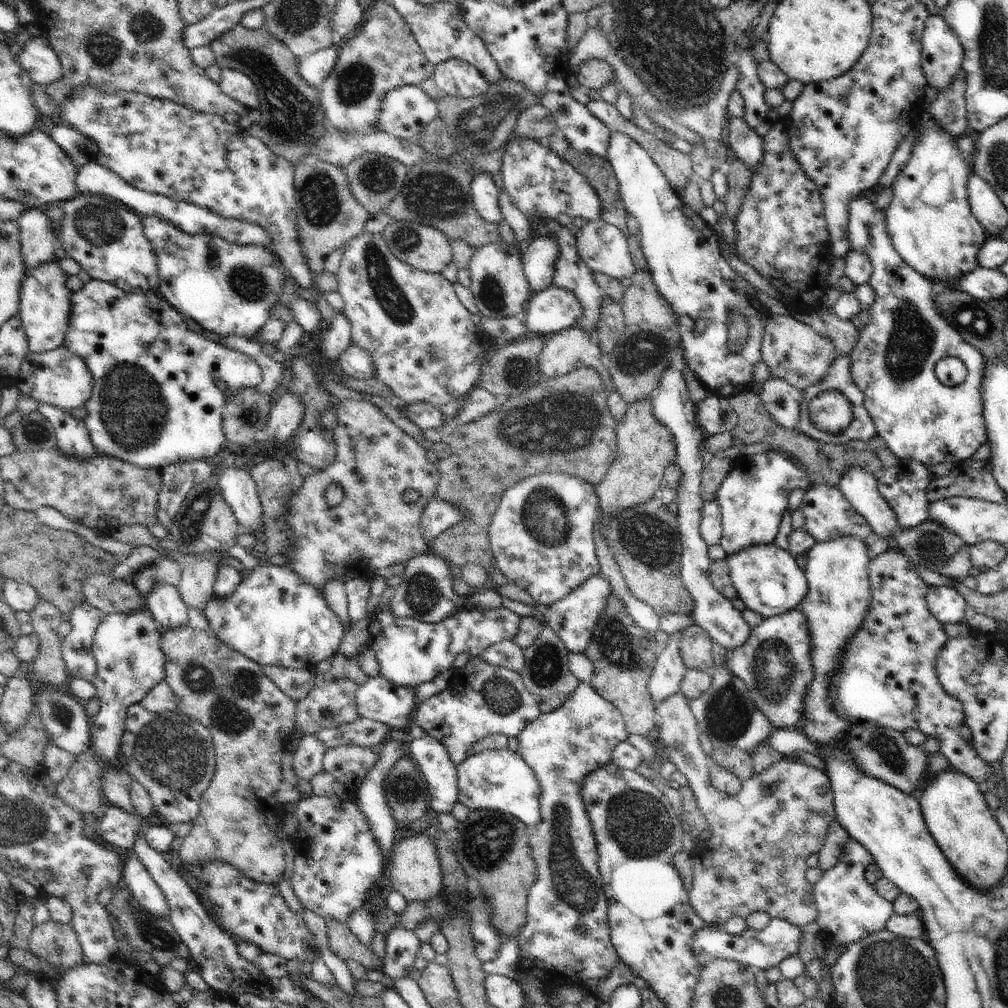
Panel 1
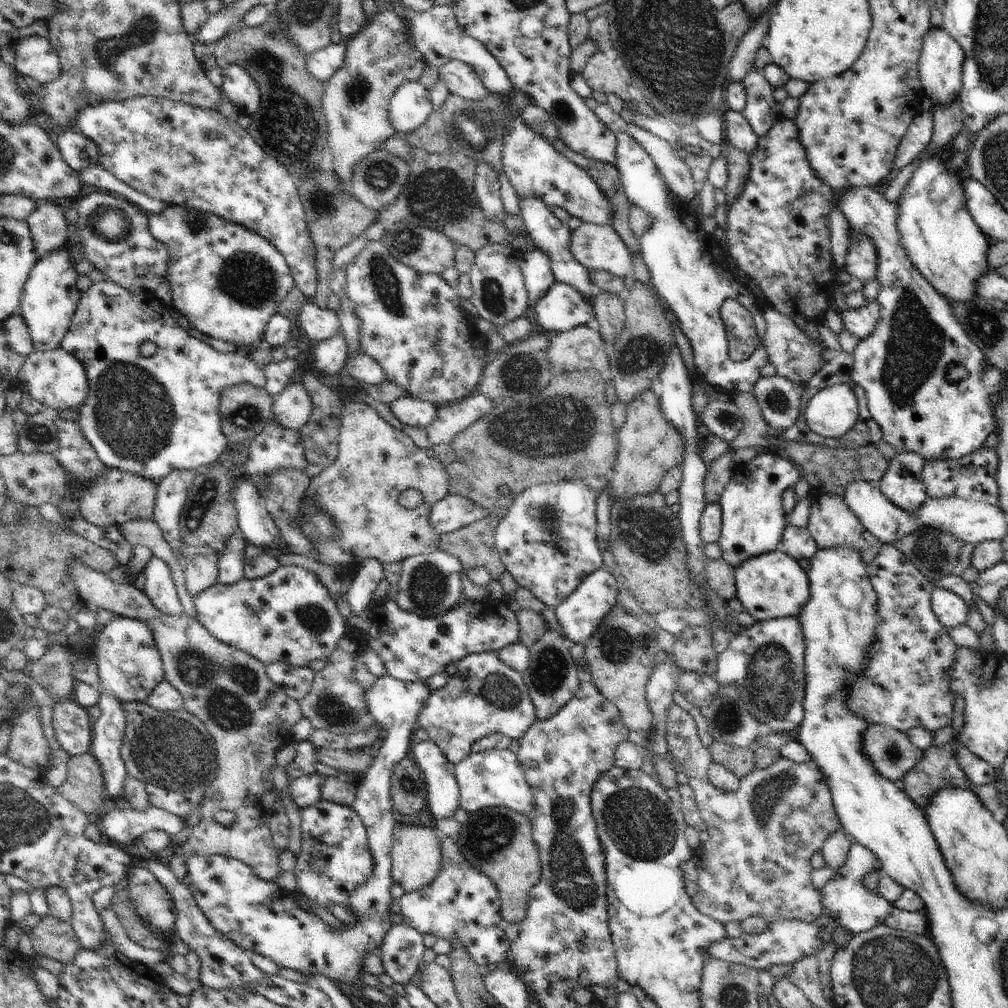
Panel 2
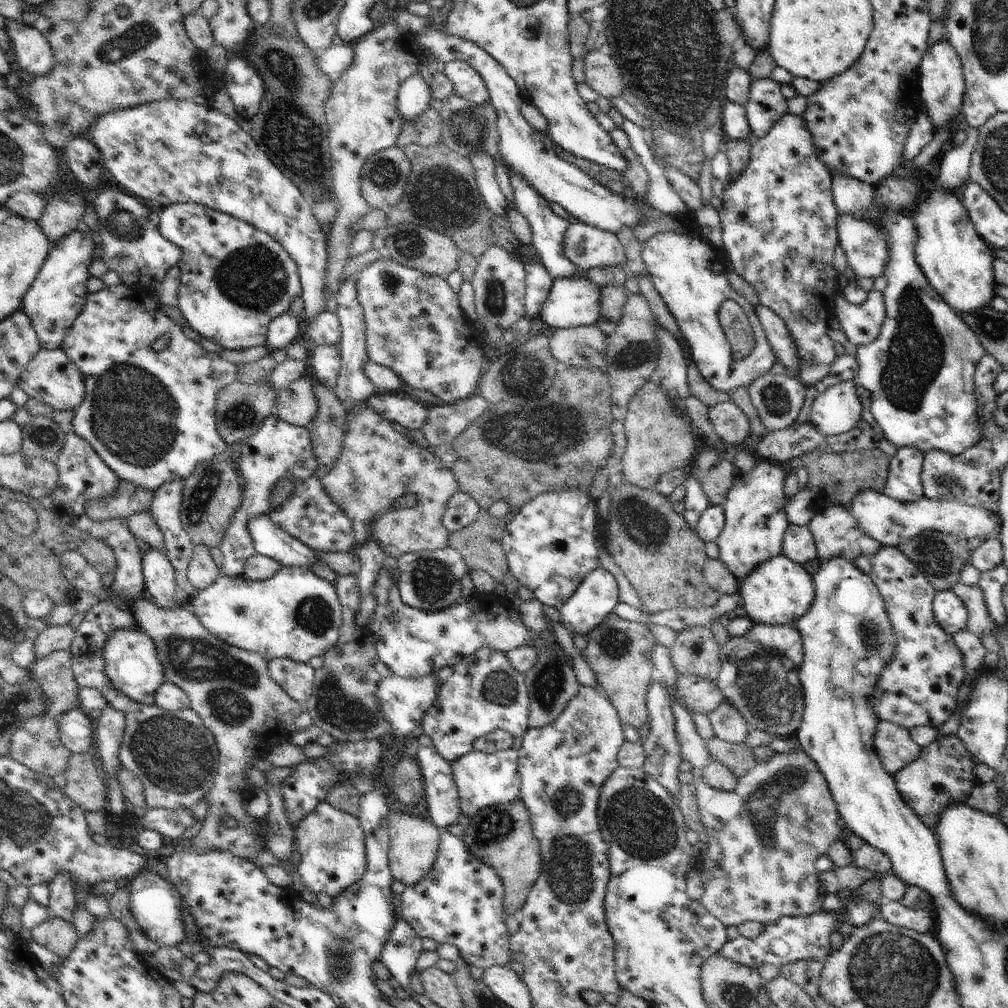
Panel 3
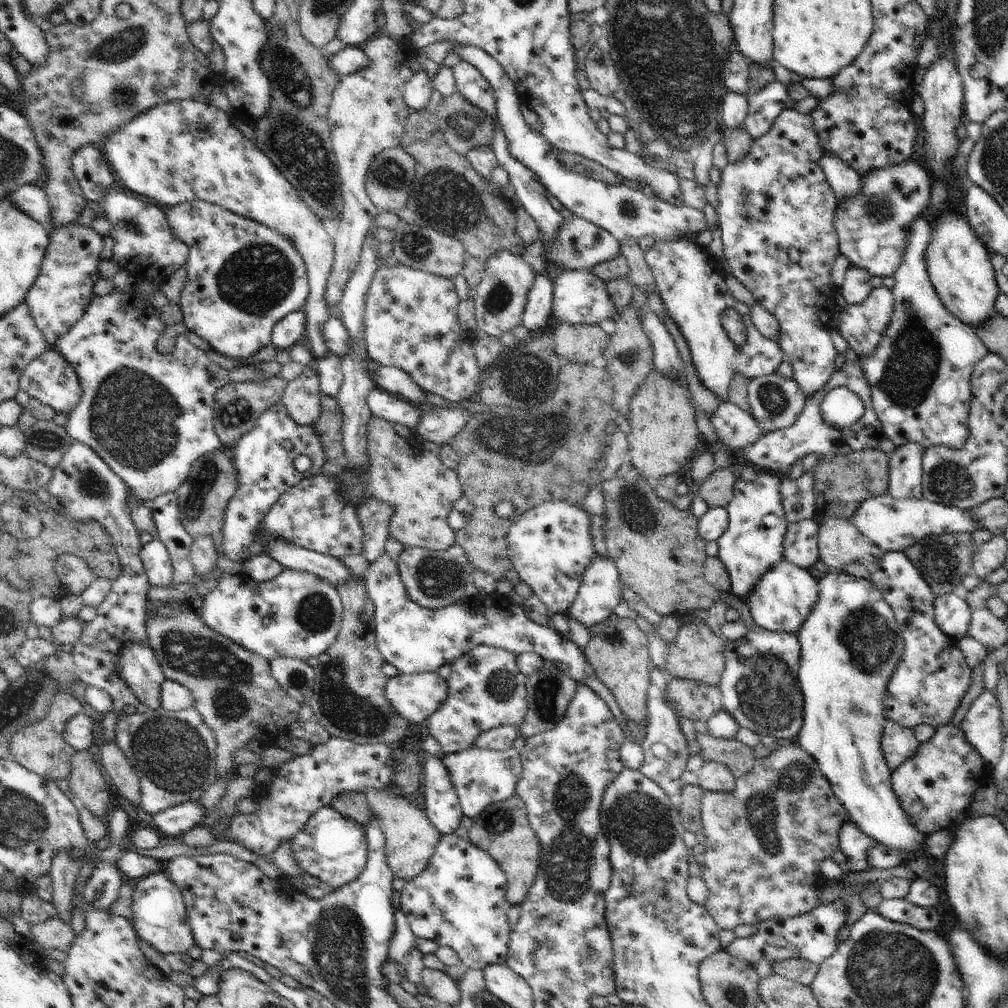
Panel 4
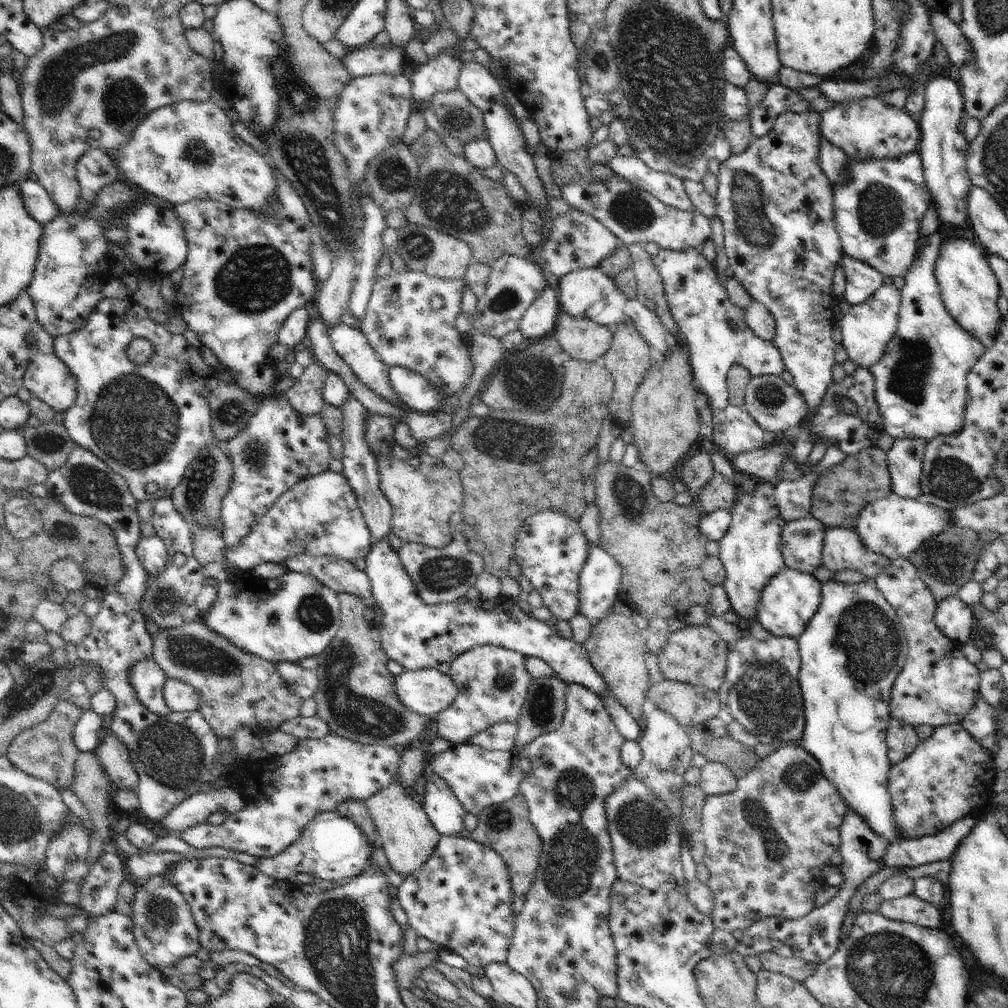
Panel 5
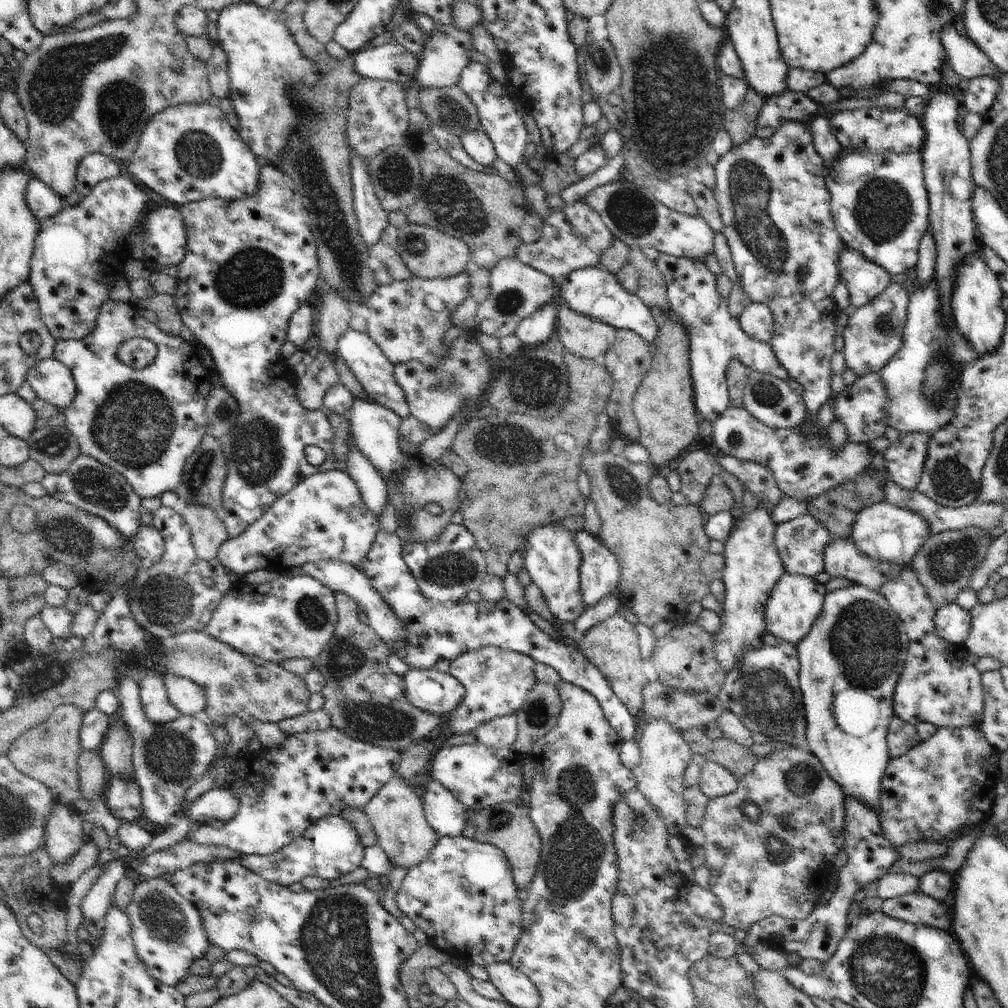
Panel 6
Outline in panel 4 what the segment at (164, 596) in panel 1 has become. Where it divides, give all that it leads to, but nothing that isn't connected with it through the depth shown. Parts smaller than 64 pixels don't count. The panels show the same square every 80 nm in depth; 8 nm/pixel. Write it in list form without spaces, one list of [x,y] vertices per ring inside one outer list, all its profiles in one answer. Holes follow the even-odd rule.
[[[158,538],[141,545],[139,557],[152,587],[165,587],[173,579],[173,564],[166,545]]]

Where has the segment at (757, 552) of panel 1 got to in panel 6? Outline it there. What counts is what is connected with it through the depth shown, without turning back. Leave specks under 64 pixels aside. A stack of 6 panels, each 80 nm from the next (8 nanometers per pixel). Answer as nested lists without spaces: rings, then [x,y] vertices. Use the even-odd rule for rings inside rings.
[[[784,572],[765,604],[767,631],[772,633],[778,641],[797,645],[810,632],[811,626],[820,614],[825,594],[825,585],[818,583],[814,578]]]

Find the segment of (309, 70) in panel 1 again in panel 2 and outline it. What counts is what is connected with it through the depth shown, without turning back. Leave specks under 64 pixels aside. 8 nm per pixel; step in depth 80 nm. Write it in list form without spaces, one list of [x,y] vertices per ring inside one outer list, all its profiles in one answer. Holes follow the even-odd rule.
[[[330,43],[326,48],[316,51],[307,57],[307,71],[311,77],[326,82],[344,64],[347,45],[341,43]]]

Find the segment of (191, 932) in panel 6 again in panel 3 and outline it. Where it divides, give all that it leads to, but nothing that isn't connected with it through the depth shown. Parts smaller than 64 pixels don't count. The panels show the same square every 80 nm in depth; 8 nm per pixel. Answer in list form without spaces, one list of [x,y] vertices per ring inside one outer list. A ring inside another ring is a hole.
[[[144,870],[135,878],[128,880],[131,890],[130,906],[134,918],[137,920],[144,934],[159,947],[176,947],[188,940],[183,917],[183,902],[176,887],[160,874],[153,874]]]

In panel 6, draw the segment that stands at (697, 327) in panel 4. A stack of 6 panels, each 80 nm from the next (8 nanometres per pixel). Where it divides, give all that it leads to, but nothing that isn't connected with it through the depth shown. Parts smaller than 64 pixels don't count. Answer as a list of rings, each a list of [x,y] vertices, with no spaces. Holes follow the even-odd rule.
[[[660,253],[653,262],[656,263],[662,276],[664,276],[670,310],[680,317],[681,323],[686,327],[689,334],[691,377],[694,389],[694,404],[698,418],[702,418],[702,420],[712,424],[729,407],[729,392],[725,370],[730,359],[740,360],[752,371],[768,373],[788,382],[790,378],[788,371],[779,363],[769,343],[761,343],[748,336],[747,332],[740,326],[739,319],[730,314],[728,310],[729,301],[722,299],[716,291],[717,276],[708,270],[704,261],[695,261],[688,257],[675,257],[674,255]]]

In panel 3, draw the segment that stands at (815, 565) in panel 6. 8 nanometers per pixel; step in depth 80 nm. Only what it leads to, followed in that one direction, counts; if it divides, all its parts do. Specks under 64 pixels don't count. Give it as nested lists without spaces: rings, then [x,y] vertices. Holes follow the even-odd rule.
[[[789,524],[783,536],[783,554],[802,564],[817,558],[817,546],[810,525]]]

